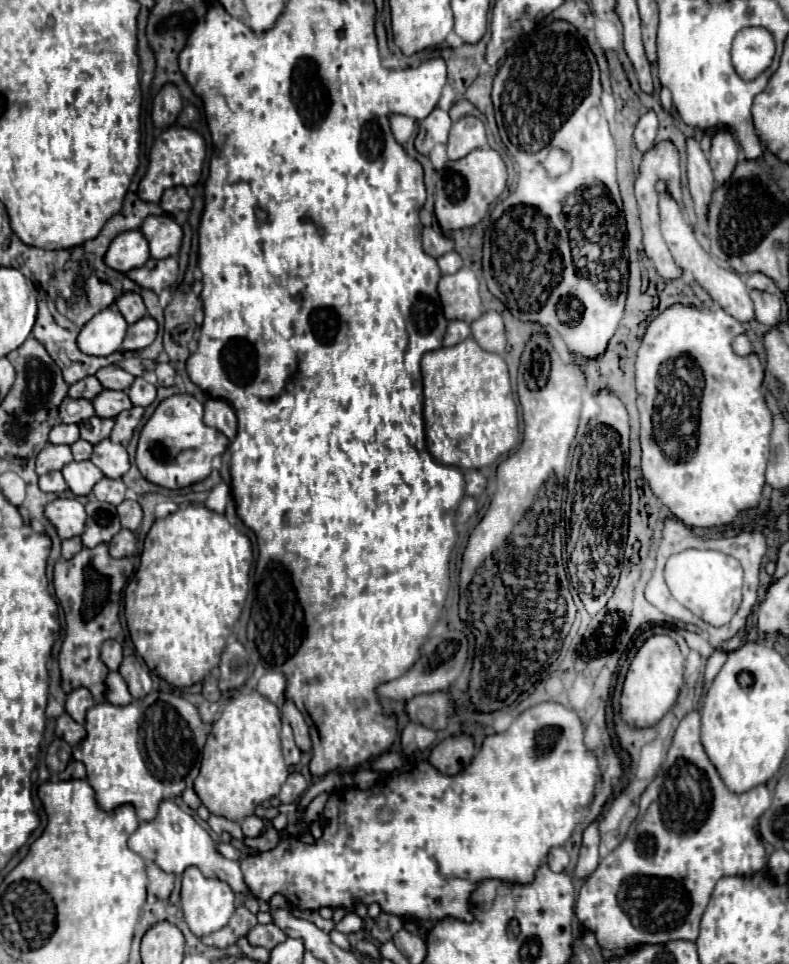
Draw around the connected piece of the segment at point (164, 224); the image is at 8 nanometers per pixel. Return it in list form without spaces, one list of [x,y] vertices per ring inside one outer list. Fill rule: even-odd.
[[[150,216],[140,226],[140,232],[148,240],[152,258],[170,258],[176,256],[182,242],[182,228],[168,216]]]

